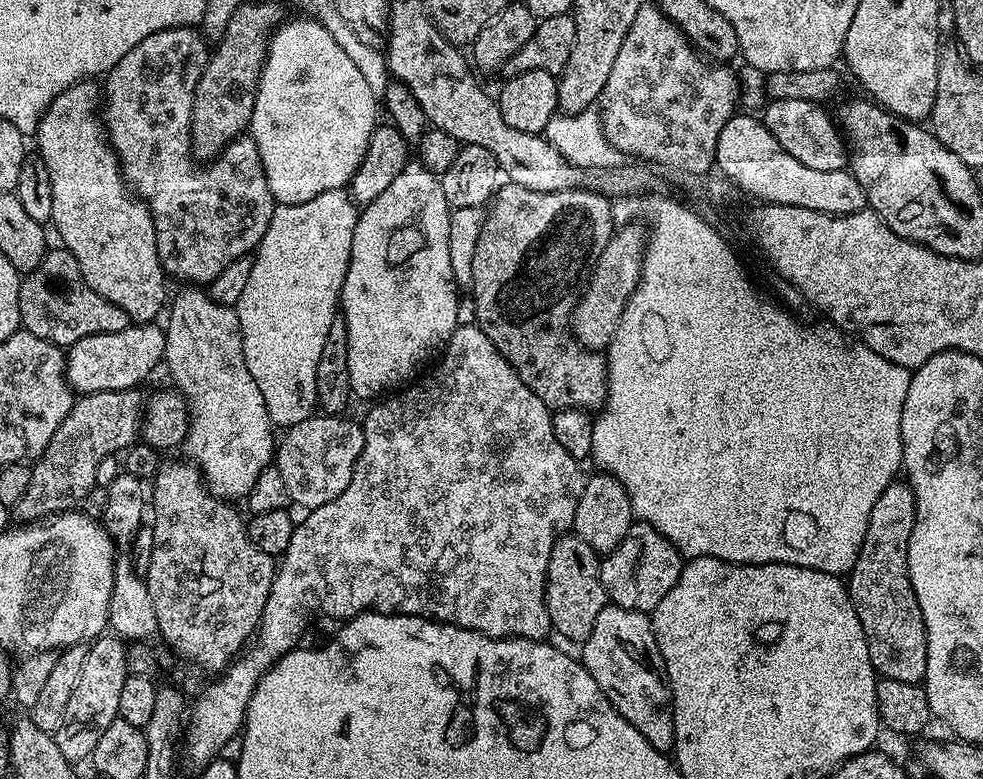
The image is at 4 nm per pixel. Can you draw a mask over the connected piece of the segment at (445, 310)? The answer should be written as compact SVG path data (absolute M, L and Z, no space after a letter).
M419 162L407 164L402 170L402 174L398 174L398 178L394 178L394 182L390 182L390 186L386 186L386 190L382 190L382 194L378 194L378 198L374 198L374 202L363 205L353 230L352 256L346 270L344 284L341 287L338 307L345 320L346 334L348 335L349 386L353 397L361 396L362 399L368 400L367 402L372 402L383 397L389 390L396 390L407 385L421 371L419 368L424 363L427 365L443 349L458 327L458 321L461 319L461 317L459 318L460 300L456 297L458 285L454 278L454 270L450 266L451 217L452 212L446 202L446 194L442 194L440 177L435 176L430 170L426 170Z

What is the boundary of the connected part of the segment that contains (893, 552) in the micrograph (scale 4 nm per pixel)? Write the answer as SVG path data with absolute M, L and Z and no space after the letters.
M897 478L878 494L878 502L874 502L874 510L870 510L866 538L851 572L847 573L846 587L864 627L870 662L877 675L887 680L920 684L926 672L928 643L922 610L918 610L918 598L908 573L910 534L915 521L916 496L910 485Z

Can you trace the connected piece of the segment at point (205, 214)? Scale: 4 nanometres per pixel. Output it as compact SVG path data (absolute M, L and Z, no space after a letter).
M195 27L187 28L167 28L158 34L150 34L150 38L142 38L122 62L118 62L106 74L106 79L102 84L102 123L104 131L108 134L108 143L116 152L116 157L120 160L120 171L124 173L124 179L131 191L150 210L154 230L156 231L156 245L158 246L158 258L162 262L165 273L176 280L188 280L192 286L208 286L213 280L230 266L230 262L238 262L238 258L255 253L262 242L263 235L270 226L271 214L275 210L277 203L270 194L270 186L266 182L266 170L262 170L262 158L258 154L258 146L253 142L251 135L245 134L238 140L232 140L221 150L220 155L215 160L207 161L201 166L196 157L192 154L192 107L194 106L194 90L198 86L198 78L208 65L210 55L209 41Z

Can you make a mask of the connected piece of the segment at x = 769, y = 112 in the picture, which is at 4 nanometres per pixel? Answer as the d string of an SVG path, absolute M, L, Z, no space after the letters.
M782 98L781 100L769 100L762 109L762 119L766 130L778 138L778 146L786 150L793 158L798 158L802 166L810 166L810 170L845 170L850 160L850 152L846 147L846 141L827 107L817 102L801 102L794 98Z

